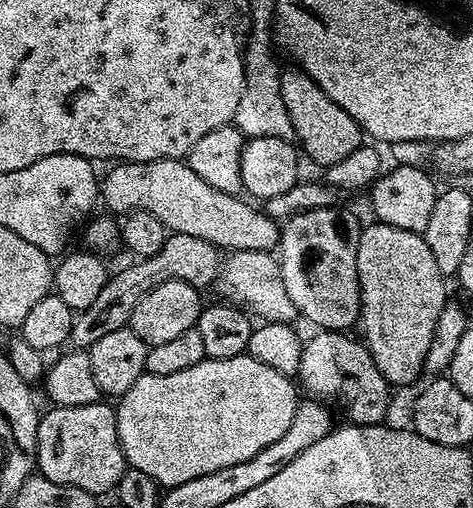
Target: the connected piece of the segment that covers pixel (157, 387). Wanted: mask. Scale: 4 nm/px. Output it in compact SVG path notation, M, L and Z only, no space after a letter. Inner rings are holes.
M248 353L225 360L206 357L193 364L193 368L184 368L169 376L144 372L115 406L117 436L128 467L145 472L145 476L153 476L155 483L163 488L185 484L185 480L218 472L221 468L233 468L233 464L257 456L261 448L269 448L269 444L285 436L289 424L293 424L293 412L301 401L295 390L296 383L288 375L273 372L273 368L261 364L261 360Z

